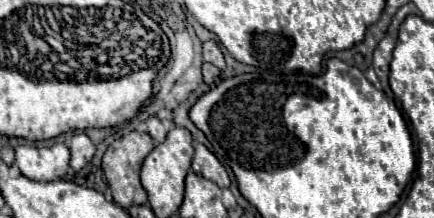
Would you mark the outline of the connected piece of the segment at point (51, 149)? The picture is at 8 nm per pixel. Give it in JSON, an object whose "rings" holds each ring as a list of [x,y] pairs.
{"rings":[[[66,144],[52,146],[26,146],[16,148],[16,166],[20,172],[38,182],[60,180],[70,168],[70,150]]]}

